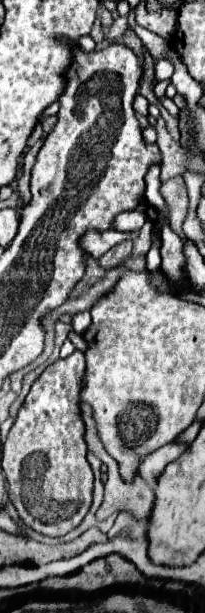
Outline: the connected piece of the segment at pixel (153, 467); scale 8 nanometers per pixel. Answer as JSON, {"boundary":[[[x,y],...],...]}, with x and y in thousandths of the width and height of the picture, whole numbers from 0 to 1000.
{"boundary":[[[805,724],[805,728],[785,728],[776,734],[717,741],[717,744],[678,754],[678,777],[688,777],[737,796],[756,796],[785,770],[805,767],[805,760],[815,760],[824,754],[844,754],[902,731],[912,731],[912,728],[883,728],[883,724]]]}

